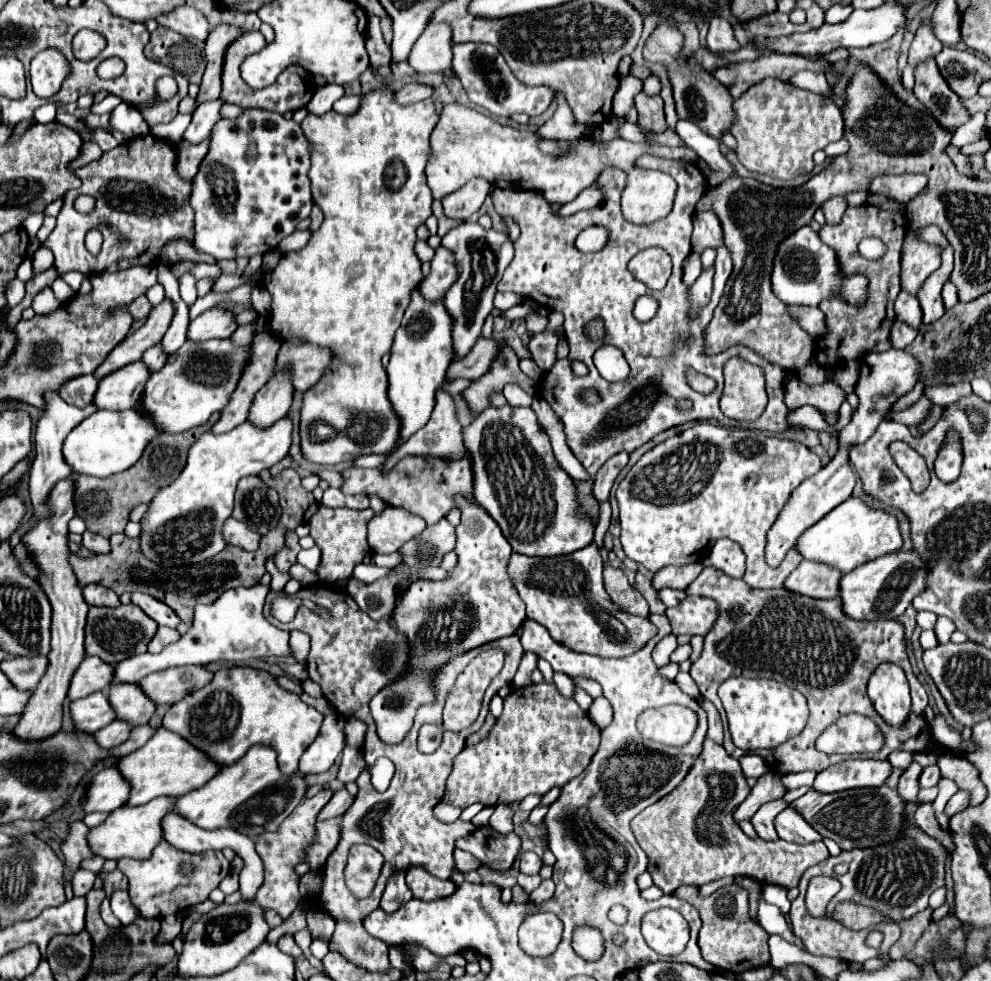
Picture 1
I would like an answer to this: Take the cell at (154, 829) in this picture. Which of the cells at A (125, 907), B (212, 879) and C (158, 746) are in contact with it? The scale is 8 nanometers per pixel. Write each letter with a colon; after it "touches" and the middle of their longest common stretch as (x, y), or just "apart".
A: apart
B: touches (141, 859)
C: touches (151, 800)

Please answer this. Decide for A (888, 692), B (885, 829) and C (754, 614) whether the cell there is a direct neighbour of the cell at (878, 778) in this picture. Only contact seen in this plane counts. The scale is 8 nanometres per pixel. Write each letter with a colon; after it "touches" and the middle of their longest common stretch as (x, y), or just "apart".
A: apart
B: touches (847, 789)
C: touches (833, 764)

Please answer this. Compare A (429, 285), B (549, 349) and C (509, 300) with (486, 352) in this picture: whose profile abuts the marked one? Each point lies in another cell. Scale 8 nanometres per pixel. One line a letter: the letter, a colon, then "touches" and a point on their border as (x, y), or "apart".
A: apart
B: apart
C: apart

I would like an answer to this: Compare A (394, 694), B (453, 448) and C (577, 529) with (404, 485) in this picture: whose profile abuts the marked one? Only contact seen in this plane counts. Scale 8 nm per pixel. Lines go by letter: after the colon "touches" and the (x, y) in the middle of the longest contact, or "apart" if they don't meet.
A: touches (464, 500)
B: touches (423, 455)
C: touches (472, 475)

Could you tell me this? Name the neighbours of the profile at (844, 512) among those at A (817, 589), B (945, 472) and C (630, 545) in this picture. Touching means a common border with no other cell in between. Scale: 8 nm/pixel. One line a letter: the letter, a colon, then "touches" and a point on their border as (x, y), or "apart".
A: touches (825, 563)
B: apart
C: touches (799, 552)

